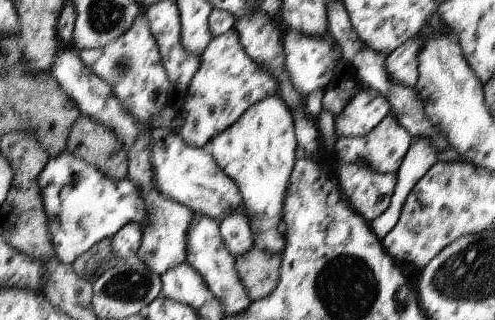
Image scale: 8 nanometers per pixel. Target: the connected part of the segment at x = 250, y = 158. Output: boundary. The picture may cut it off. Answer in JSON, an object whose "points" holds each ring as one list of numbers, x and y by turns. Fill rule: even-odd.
{"points":[[277,94,263,98,249,106,239,120,227,130,213,136,207,145,219,168,238,184,246,204,250,228,254,232,255,246,271,254,282,254,286,250,283,231,283,198,289,186,291,170,295,164,297,141,295,124,286,101]]}

